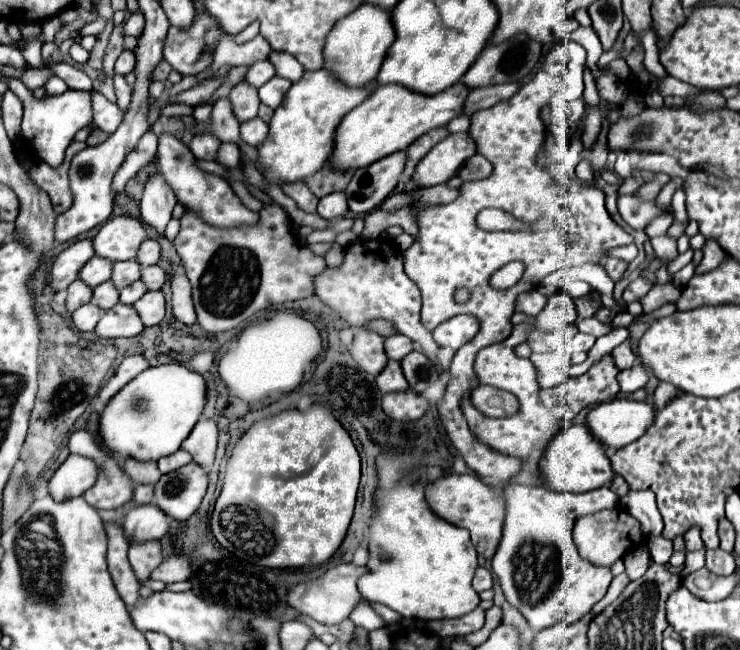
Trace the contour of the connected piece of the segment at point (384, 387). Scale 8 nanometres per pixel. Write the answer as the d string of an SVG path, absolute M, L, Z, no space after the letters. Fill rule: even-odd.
M389 360L387 368L377 376L377 388L387 394L387 392L405 392L409 390L409 384L403 376L401 364L395 360Z

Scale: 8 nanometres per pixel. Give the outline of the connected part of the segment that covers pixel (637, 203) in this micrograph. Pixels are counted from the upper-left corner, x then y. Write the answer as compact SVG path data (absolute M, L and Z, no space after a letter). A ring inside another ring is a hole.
M633 194L621 196L617 200L617 210L619 210L621 218L635 230L645 230L645 226L651 222L651 218L655 218L659 214L659 208L655 206L655 202L643 202L643 200L635 198Z

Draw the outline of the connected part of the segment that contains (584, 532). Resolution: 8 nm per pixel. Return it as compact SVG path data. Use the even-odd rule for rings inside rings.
M599 510L595 514L579 518L575 524L575 530L573 530L573 538L579 548L579 554L595 566L611 566L615 560L625 556L625 552L629 548L633 548L637 542L641 542L639 522L631 514L625 514L625 518L627 520L621 520L621 514L617 510ZM629 530L631 530L631 538L629 538Z

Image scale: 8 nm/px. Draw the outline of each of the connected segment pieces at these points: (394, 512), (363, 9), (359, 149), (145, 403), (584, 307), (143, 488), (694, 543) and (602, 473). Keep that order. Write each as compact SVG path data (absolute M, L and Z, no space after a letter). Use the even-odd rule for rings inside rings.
M419 450L381 454L377 458L379 488L375 492L375 504L379 514L371 522L367 534L371 550L367 562L369 572L359 578L357 588L367 600L385 604L403 618L459 618L479 606L479 594L471 586L477 570L477 552L467 530L455 528L429 512L425 484L415 476L419 462ZM399 468L411 476L407 484L401 484Z
M361 4L355 12L335 24L325 44L325 68L349 86L365 86L377 78L385 52L395 42L391 12L375 4Z
M461 82L453 84L445 92L435 96L423 96L403 88L401 84L385 84L371 92L371 96L353 108L343 122L339 124L335 136L335 152L329 156L329 164L341 170L357 170L369 166L383 156L389 156L399 150L407 150L419 136L425 132L445 126L449 120L463 114L463 104L469 88L463 88Z
M179 362L151 366L121 388L101 412L101 436L109 452L143 462L159 460L179 450L207 402L207 382Z
M587 294L587 296L585 296L585 302L577 302L579 318L591 318L599 306L601 306L601 304L599 304L599 302L591 302L591 300L589 300L589 294Z
M141 484L135 488L133 504L149 504L151 500L153 500L153 486L151 484Z
M691 528L691 530L685 534L685 544L687 544L687 550L705 550L699 528Z
M573 424L561 430L545 450L539 466L543 474L543 484L561 492L589 492L601 486L609 486L615 476L605 446L591 434L587 424Z

